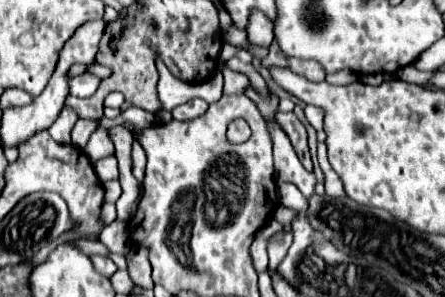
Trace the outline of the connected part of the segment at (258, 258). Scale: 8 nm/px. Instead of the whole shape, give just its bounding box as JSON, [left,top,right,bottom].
[251,223,283,273]

